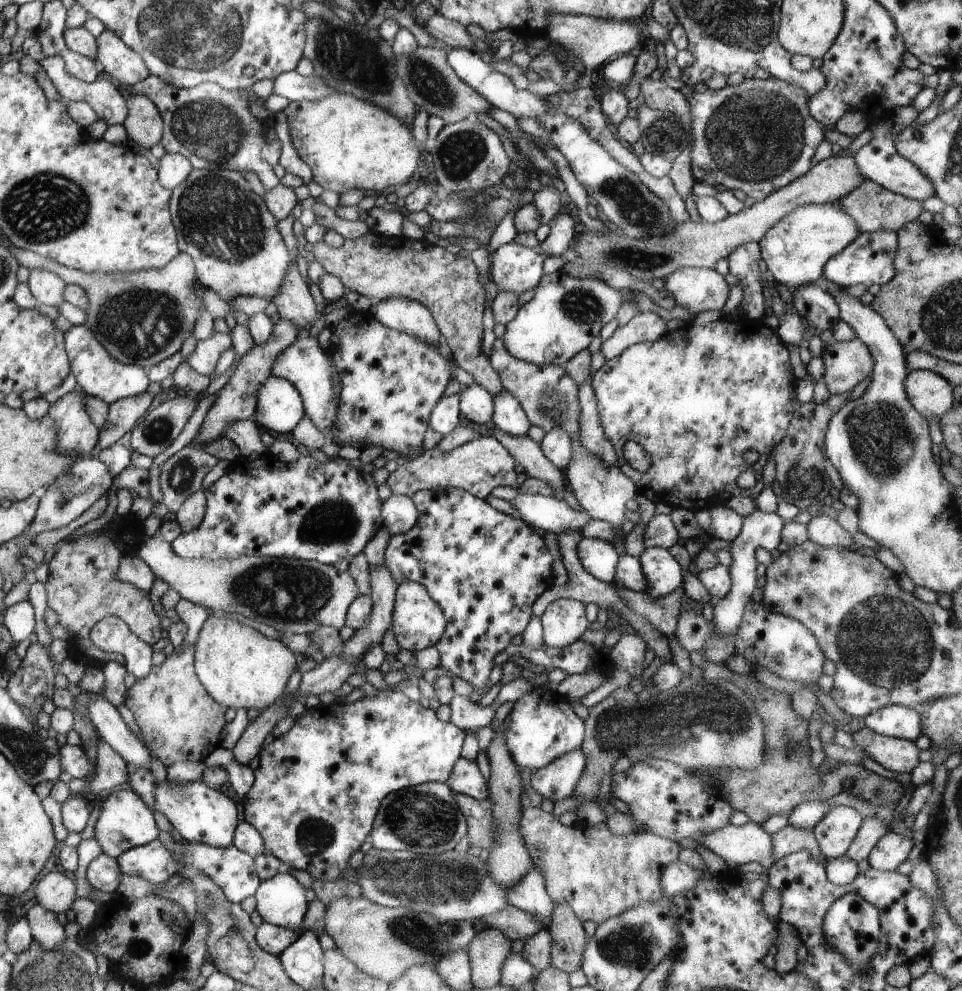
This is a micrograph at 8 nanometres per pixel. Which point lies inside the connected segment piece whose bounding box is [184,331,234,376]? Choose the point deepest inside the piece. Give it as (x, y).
(203, 361)

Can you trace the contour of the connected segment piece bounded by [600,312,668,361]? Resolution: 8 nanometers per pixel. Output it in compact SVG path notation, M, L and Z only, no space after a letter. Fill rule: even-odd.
M654 312L637 314L624 326L620 326L607 340L602 341L600 354L604 360L612 360L623 354L630 346L655 342L668 332L667 322Z

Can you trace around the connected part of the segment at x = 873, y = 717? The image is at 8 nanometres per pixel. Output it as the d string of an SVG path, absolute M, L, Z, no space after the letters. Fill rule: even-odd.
M903 705L884 706L870 712L860 720L860 725L882 736L910 741L923 741L923 722L918 709Z

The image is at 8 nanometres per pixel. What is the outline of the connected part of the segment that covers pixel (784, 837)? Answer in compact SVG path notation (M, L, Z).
M787 825L785 828L774 832L771 838L774 845L772 862L778 862L778 860L798 852L798 850L812 852L812 856L816 856L816 860L820 860L820 864L824 864L824 867L829 862L828 858L822 854L822 850L818 848L818 842L816 842L812 830Z

